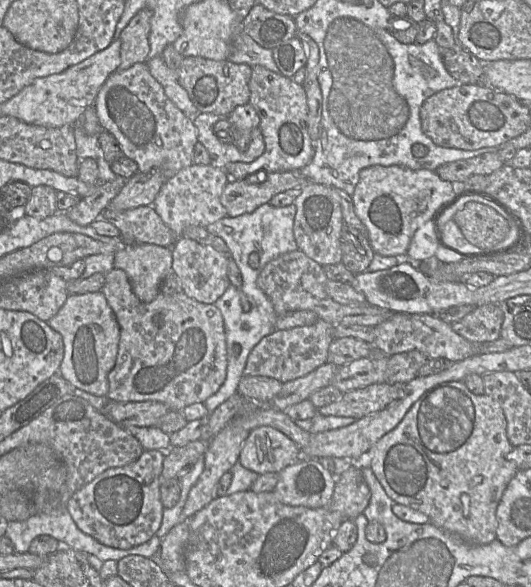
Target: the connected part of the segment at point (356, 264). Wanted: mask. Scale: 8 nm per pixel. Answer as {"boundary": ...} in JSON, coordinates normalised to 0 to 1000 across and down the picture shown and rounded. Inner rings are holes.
{"boundary":[[[648,380],[640,402],[644,448],[667,467],[693,462],[706,428],[691,402]]]}

